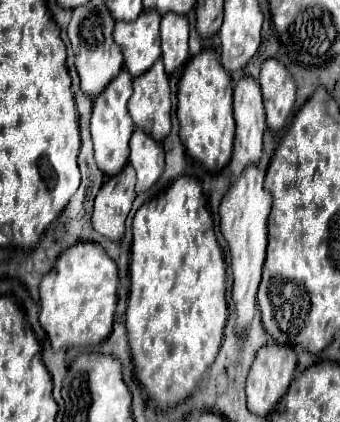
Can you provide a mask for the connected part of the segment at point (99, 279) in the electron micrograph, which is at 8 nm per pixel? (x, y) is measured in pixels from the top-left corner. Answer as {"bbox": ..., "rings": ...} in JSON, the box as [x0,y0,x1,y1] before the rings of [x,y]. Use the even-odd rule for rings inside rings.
{"bbox":[40,242,118,350],"rings":[[[78,242],[66,248],[56,260],[54,268],[40,282],[40,324],[46,330],[52,350],[76,348],[86,344],[98,344],[108,338],[112,332],[114,310],[116,310],[116,292],[118,292],[118,268],[114,260],[108,258],[104,248],[94,242]]]}

